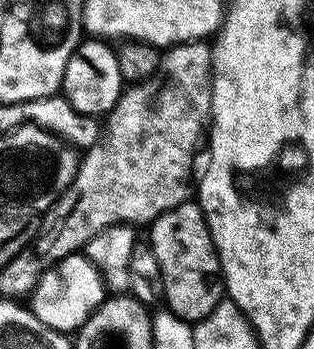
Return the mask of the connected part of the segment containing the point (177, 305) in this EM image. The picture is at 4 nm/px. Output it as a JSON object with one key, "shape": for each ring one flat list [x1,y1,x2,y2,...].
{"shape":[[194,201,176,205,176,209,168,209,149,224,148,231,148,242,156,253,160,284,166,294,165,306,191,325,207,319,223,302,224,280,218,250,214,248,202,208]]}

